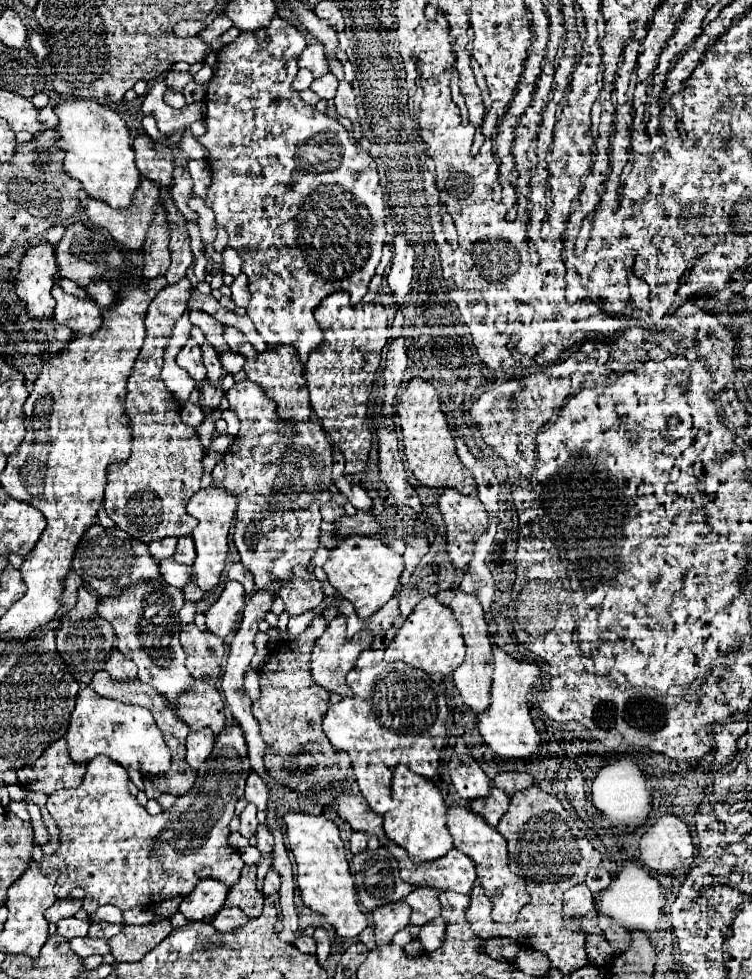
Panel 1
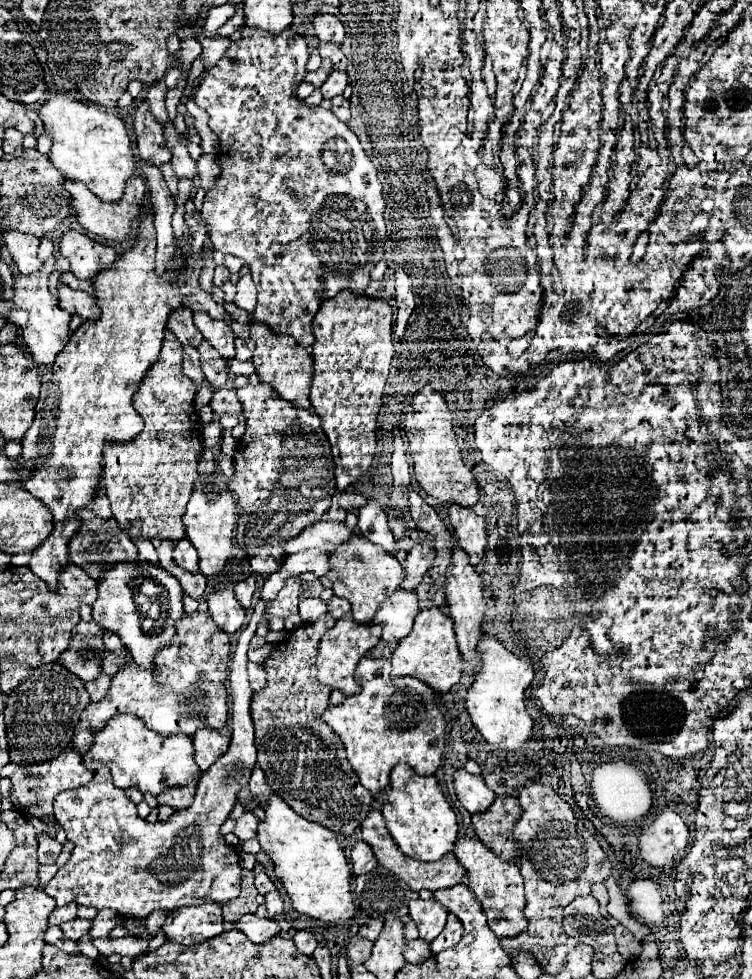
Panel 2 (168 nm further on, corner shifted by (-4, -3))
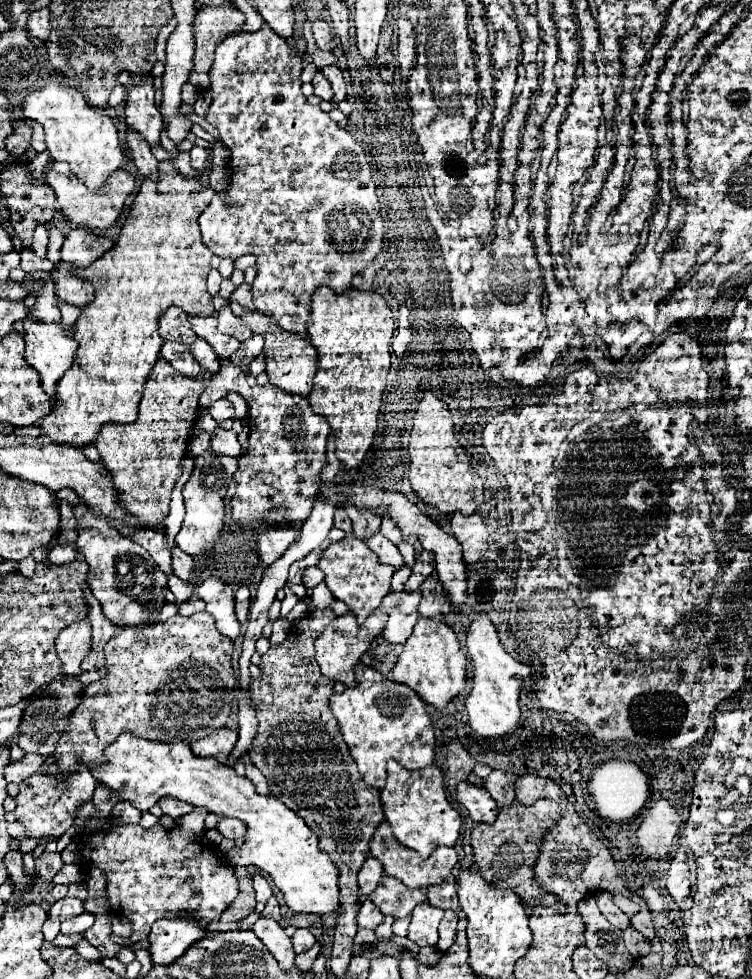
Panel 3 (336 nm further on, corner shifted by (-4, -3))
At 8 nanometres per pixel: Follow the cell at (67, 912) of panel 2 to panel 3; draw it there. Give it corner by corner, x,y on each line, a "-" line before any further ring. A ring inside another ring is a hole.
61,898
57,900
51,908
49,908
49,918
55,922
63,922
63,920
71,920
75,916
79,916
83,912
83,902
79,898

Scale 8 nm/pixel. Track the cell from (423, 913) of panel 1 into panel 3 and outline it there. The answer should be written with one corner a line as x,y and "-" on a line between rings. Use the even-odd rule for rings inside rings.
423,902
415,906
411,914
411,924
407,938
417,946
435,946
437,944
437,926
443,918
441,908
433,908
431,904

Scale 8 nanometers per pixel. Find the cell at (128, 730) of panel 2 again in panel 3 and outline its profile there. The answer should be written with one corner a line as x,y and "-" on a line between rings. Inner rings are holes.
123,732
115,740
115,744
107,746
107,764
93,768
91,774
103,782
113,794
119,796
119,800
131,802
135,808
151,810
163,796
171,796
183,802
189,802
193,806
201,806
207,812
219,814
219,816
233,816
245,822
247,834
245,842
241,848
231,848
227,852
227,860
231,866
257,866
269,878
273,884
281,890
285,904
293,912
303,912
303,914
331,914
337,912
339,908
339,886
337,878
339,872
335,870
333,862
325,852
319,850
317,846
317,836
309,830
309,826
303,822
301,816
297,816
293,810
289,810
283,802
279,802
275,796
259,796
247,776
237,776
237,772
221,764
213,758
199,758
193,756
191,748
187,742
175,742
175,744
155,744
149,740
135,740
129,732

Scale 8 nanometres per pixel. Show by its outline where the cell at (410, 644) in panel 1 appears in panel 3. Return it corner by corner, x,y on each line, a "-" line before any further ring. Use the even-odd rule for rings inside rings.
419,618
413,634
403,644
391,676
395,682
413,688
423,702
435,706
437,710
443,710
455,696
463,692
467,684
467,656
461,650
455,632
445,622
433,618

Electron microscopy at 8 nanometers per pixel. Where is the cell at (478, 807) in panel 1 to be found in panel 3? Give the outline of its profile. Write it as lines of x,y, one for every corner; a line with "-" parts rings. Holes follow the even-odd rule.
539,800
533,806
513,804
503,808
495,824
475,824
471,832
473,856
481,878
495,888
511,888
519,894
521,902
527,906
555,906
555,894
539,888
533,868
539,858
539,844
543,842
545,832
549,832
559,822
561,808
553,800

